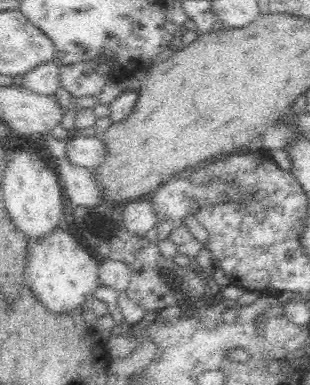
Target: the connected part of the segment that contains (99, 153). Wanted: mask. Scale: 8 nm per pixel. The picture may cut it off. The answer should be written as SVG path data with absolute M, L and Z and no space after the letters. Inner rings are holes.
M70 136L65 141L65 148L65 158L70 163L90 169L99 164L106 153L99 136Z

